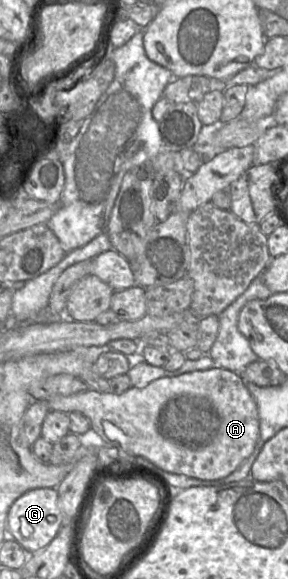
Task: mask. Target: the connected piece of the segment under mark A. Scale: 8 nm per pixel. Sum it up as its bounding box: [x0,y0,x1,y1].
[40,367,260,480]

